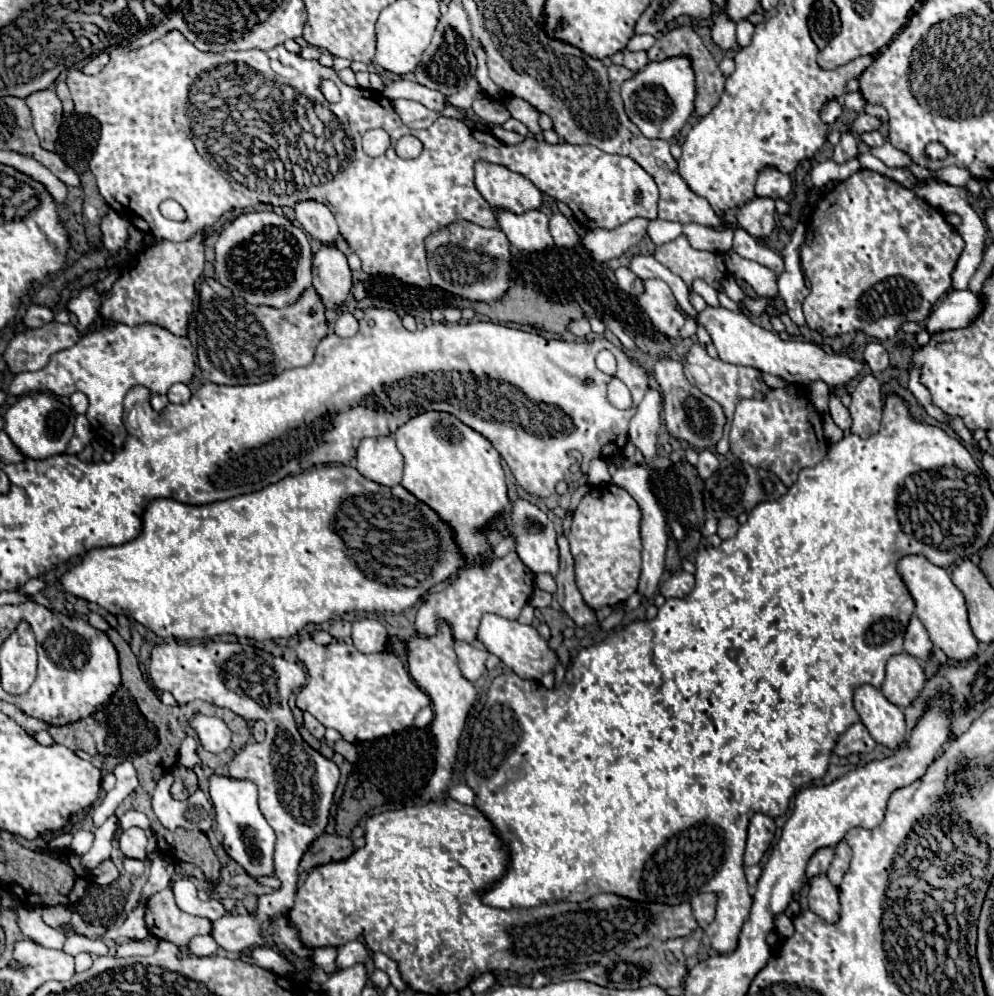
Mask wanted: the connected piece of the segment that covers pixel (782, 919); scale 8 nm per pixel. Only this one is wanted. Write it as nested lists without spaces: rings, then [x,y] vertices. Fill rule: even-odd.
[[[776,914],[774,916],[774,924],[776,924],[776,932],[784,938],[788,938],[788,934],[792,934],[792,920],[786,914]]]

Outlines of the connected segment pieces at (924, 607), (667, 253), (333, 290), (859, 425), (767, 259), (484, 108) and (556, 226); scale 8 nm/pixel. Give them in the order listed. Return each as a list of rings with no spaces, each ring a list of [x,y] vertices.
[[[910,554],[910,556],[900,558],[896,564],[896,570],[900,578],[904,580],[908,592],[912,594],[914,604],[916,604],[914,614],[920,618],[920,622],[928,630],[934,646],[942,648],[944,654],[956,662],[972,658],[972,654],[978,652],[978,640],[974,638],[970,624],[968,624],[964,594],[956,588],[948,570],[932,564],[926,556],[920,556],[920,554]]]
[[[678,236],[676,240],[658,246],[654,258],[668,270],[678,274],[688,286],[692,284],[692,280],[702,278],[710,286],[720,288],[720,280],[726,276],[722,254],[696,250],[690,246],[686,236]]]
[[[324,244],[314,254],[312,272],[314,272],[314,288],[320,294],[324,306],[326,308],[340,306],[352,288],[346,254],[332,244]]]
[[[864,376],[852,394],[850,414],[852,414],[852,428],[850,432],[868,438],[878,432],[882,420],[882,394],[880,384],[874,376]]]
[[[738,228],[734,232],[734,246],[732,246],[740,256],[748,258],[748,260],[754,260],[766,268],[770,268],[776,278],[784,272],[784,260],[780,254],[776,254],[772,248],[764,246],[762,242],[758,242],[754,236],[750,236],[746,230]]]
[[[486,96],[476,98],[470,110],[476,118],[480,118],[486,124],[504,124],[510,118],[510,112],[504,106],[500,106],[496,100],[486,98]]]
[[[560,212],[550,218],[550,234],[552,234],[556,246],[568,248],[568,246],[576,246],[576,244],[580,242],[580,238],[578,238],[578,234],[574,232],[572,224],[570,224]]]

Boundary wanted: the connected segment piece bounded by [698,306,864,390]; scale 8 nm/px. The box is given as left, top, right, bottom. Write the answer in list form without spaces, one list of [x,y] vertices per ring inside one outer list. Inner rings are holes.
[[[706,306],[698,314],[698,324],[706,326],[706,330],[712,336],[712,342],[718,350],[718,358],[730,364],[740,364],[740,366],[752,366],[762,372],[780,376],[788,380],[790,384],[798,384],[808,388],[812,382],[822,380],[826,382],[832,390],[838,390],[846,386],[850,380],[854,380],[862,372],[862,362],[854,360],[850,356],[838,356],[838,354],[826,354],[818,344],[806,342],[806,340],[788,340],[784,342],[776,332],[770,332],[748,318],[744,312],[732,312],[722,306],[712,308]]]

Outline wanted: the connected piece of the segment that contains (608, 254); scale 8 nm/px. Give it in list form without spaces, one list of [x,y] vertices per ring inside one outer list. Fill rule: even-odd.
[[[638,216],[618,226],[616,230],[588,230],[588,234],[582,238],[582,244],[596,260],[608,262],[612,260],[612,252],[616,252],[618,258],[630,246],[638,244],[646,236],[648,224],[650,224],[648,218]]]

